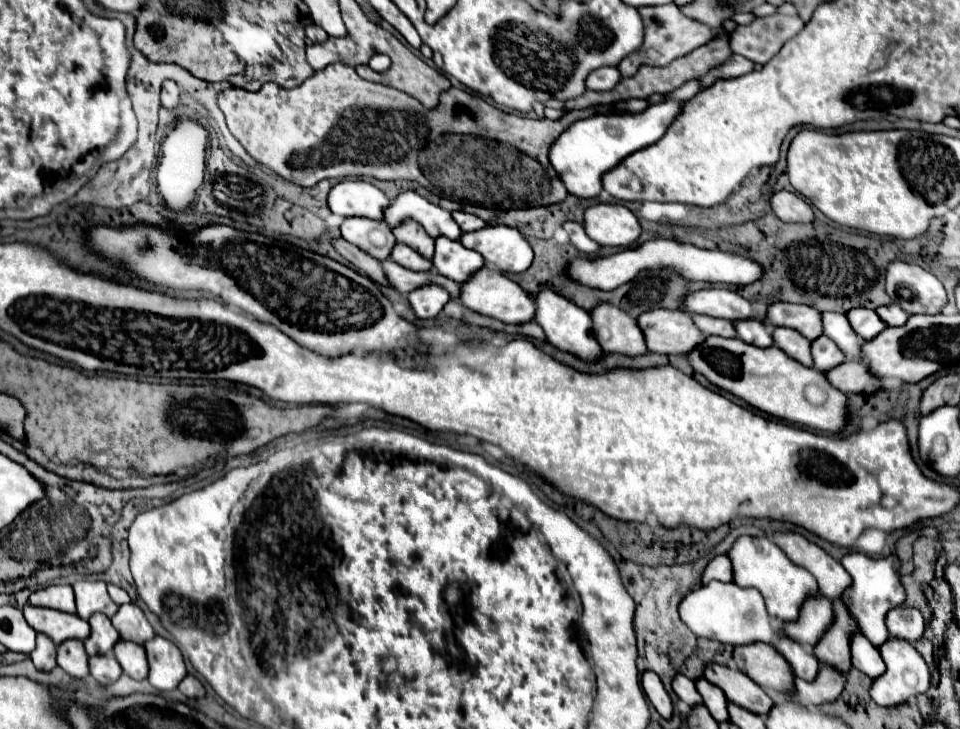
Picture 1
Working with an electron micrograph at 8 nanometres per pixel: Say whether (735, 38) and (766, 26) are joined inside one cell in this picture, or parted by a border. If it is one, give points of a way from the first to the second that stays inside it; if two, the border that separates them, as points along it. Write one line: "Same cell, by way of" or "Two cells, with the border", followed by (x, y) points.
Same cell, by way of (756, 44)

